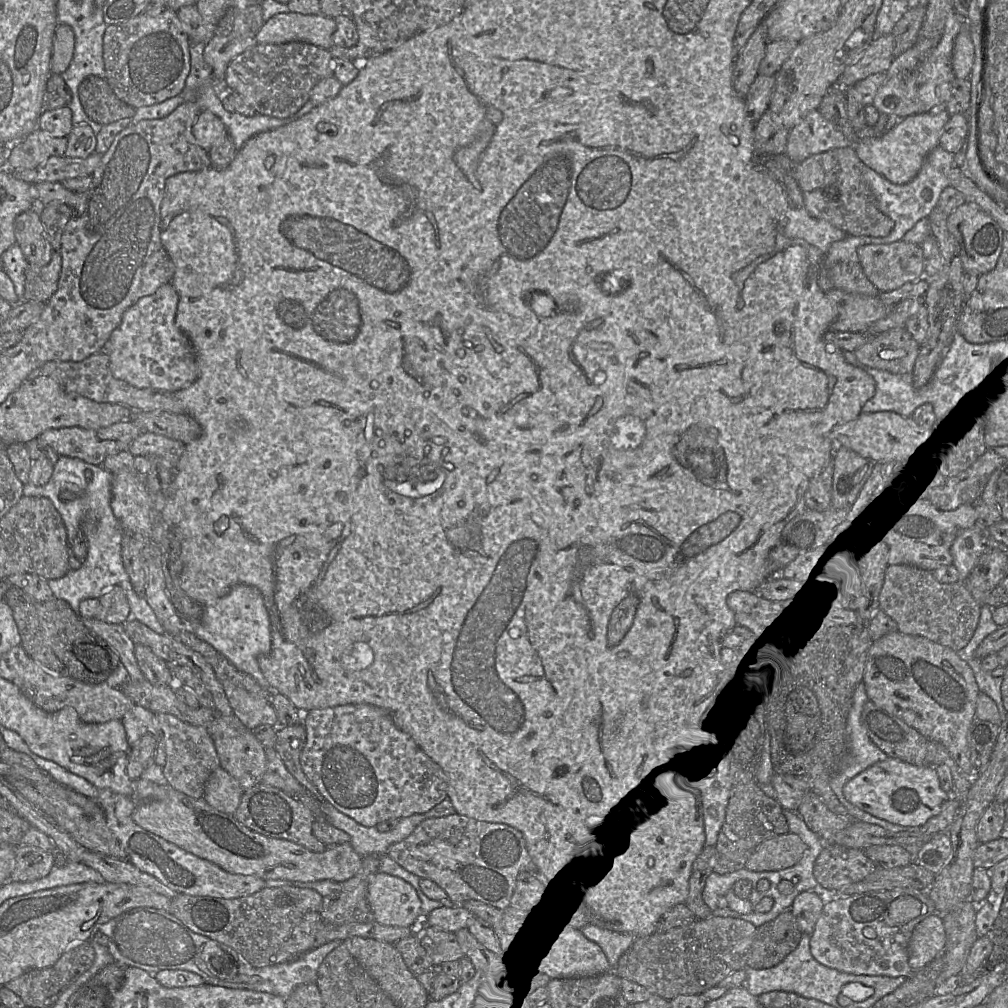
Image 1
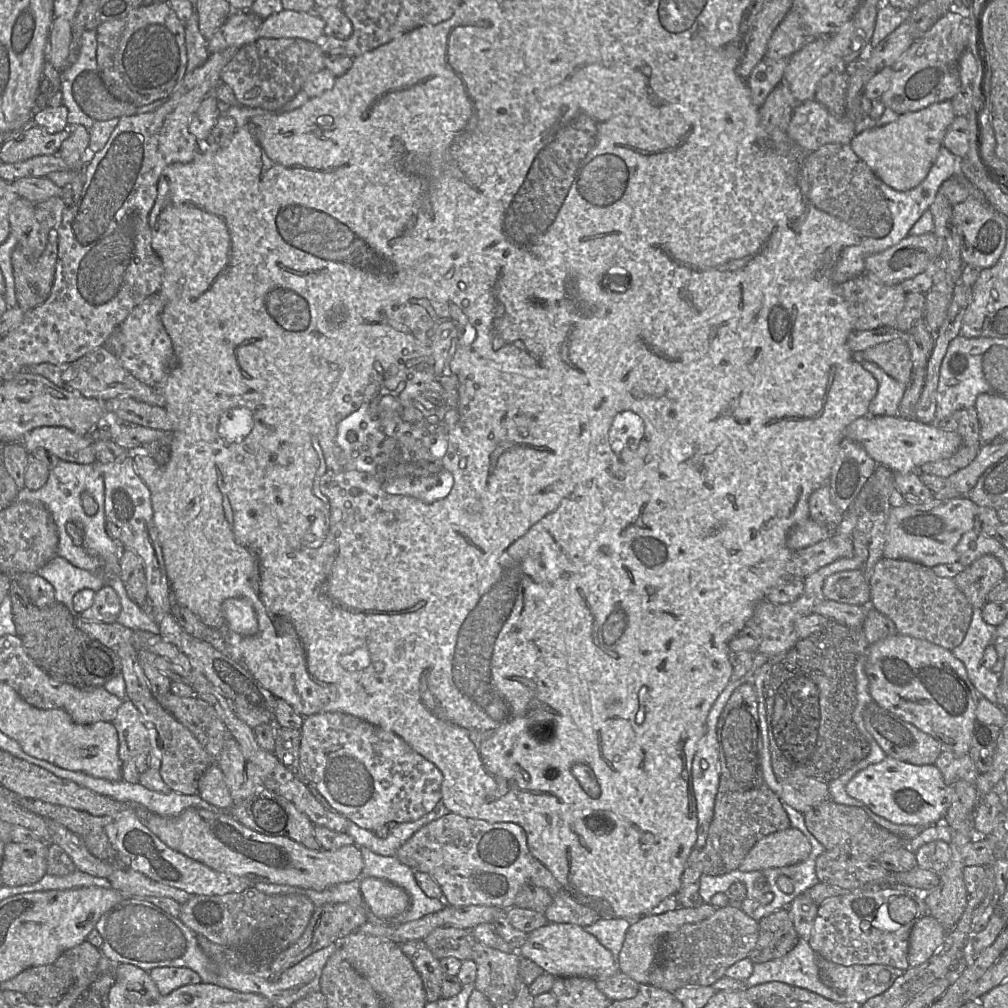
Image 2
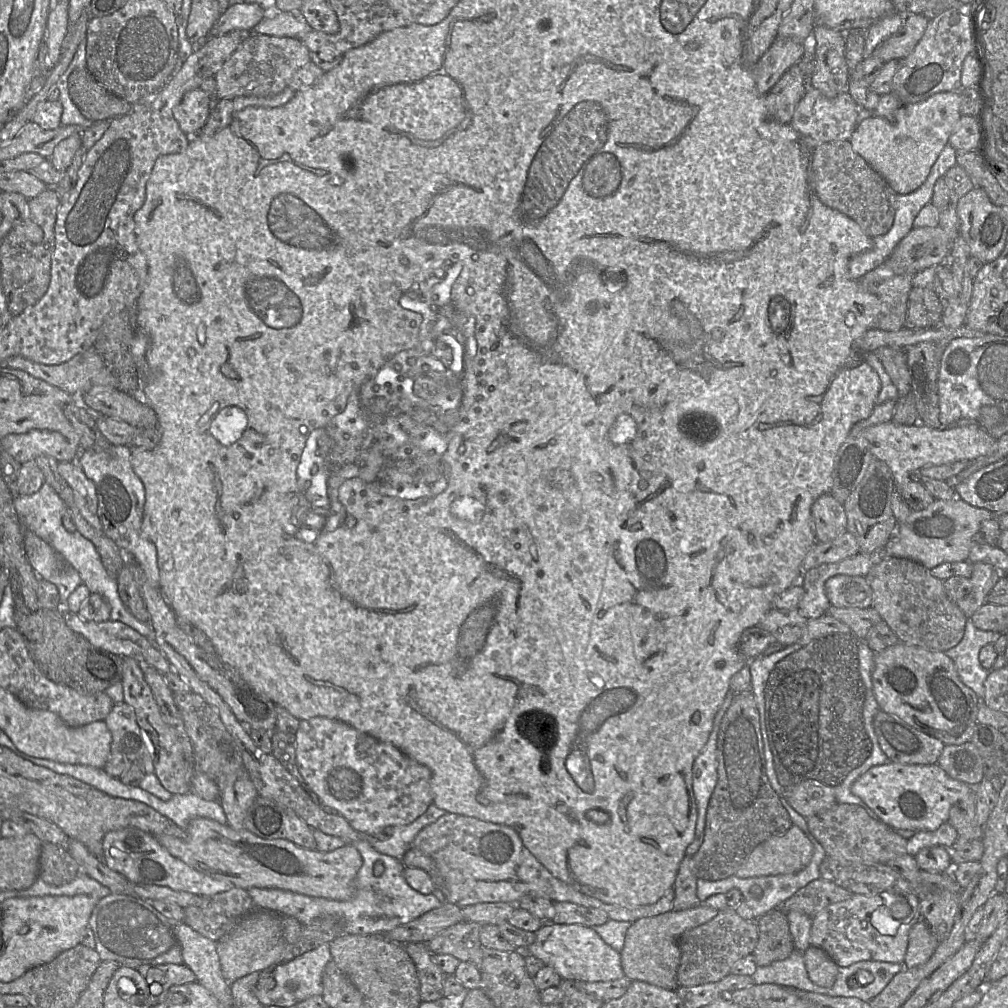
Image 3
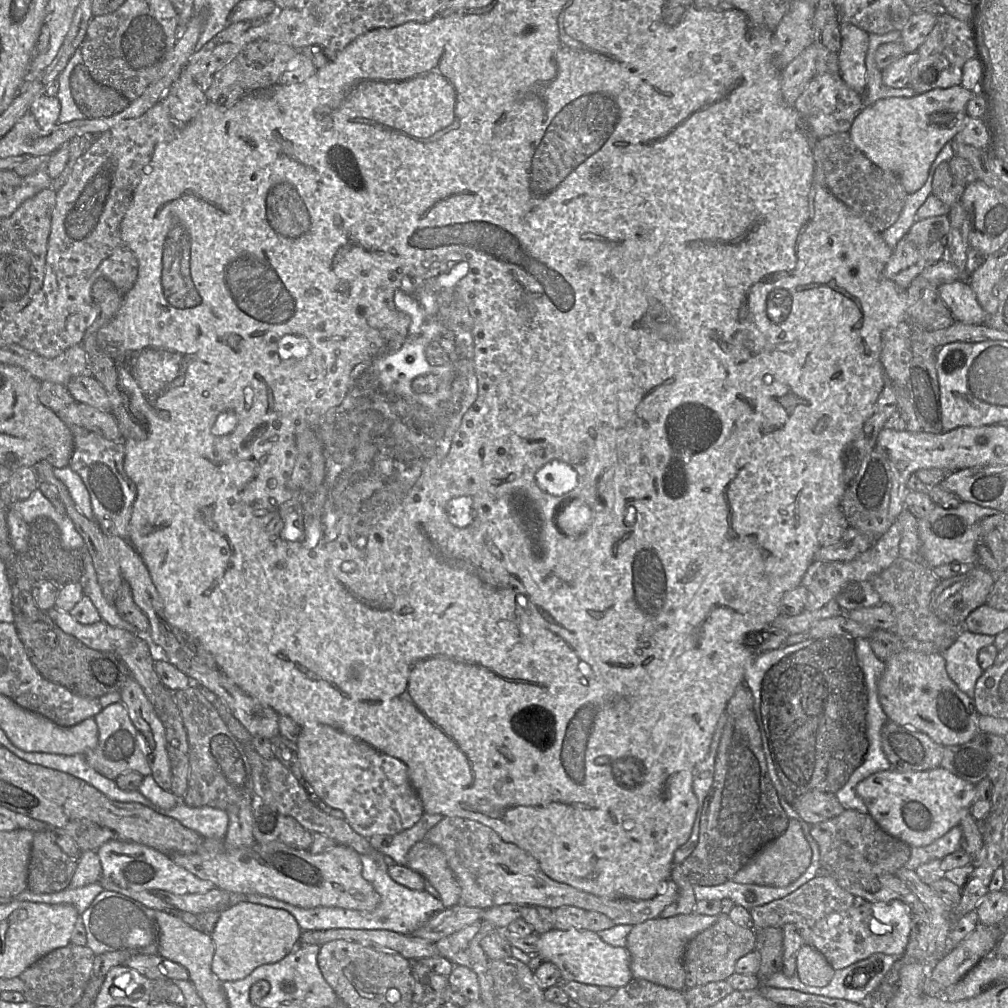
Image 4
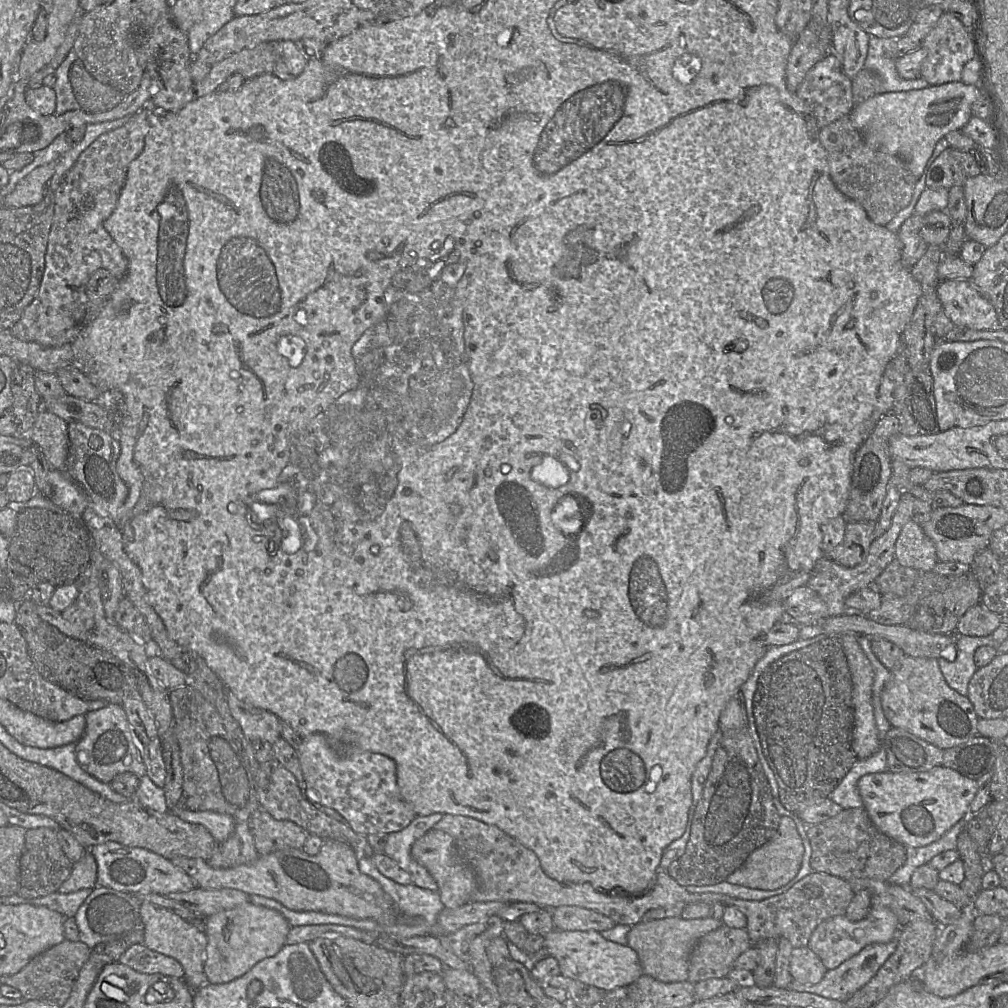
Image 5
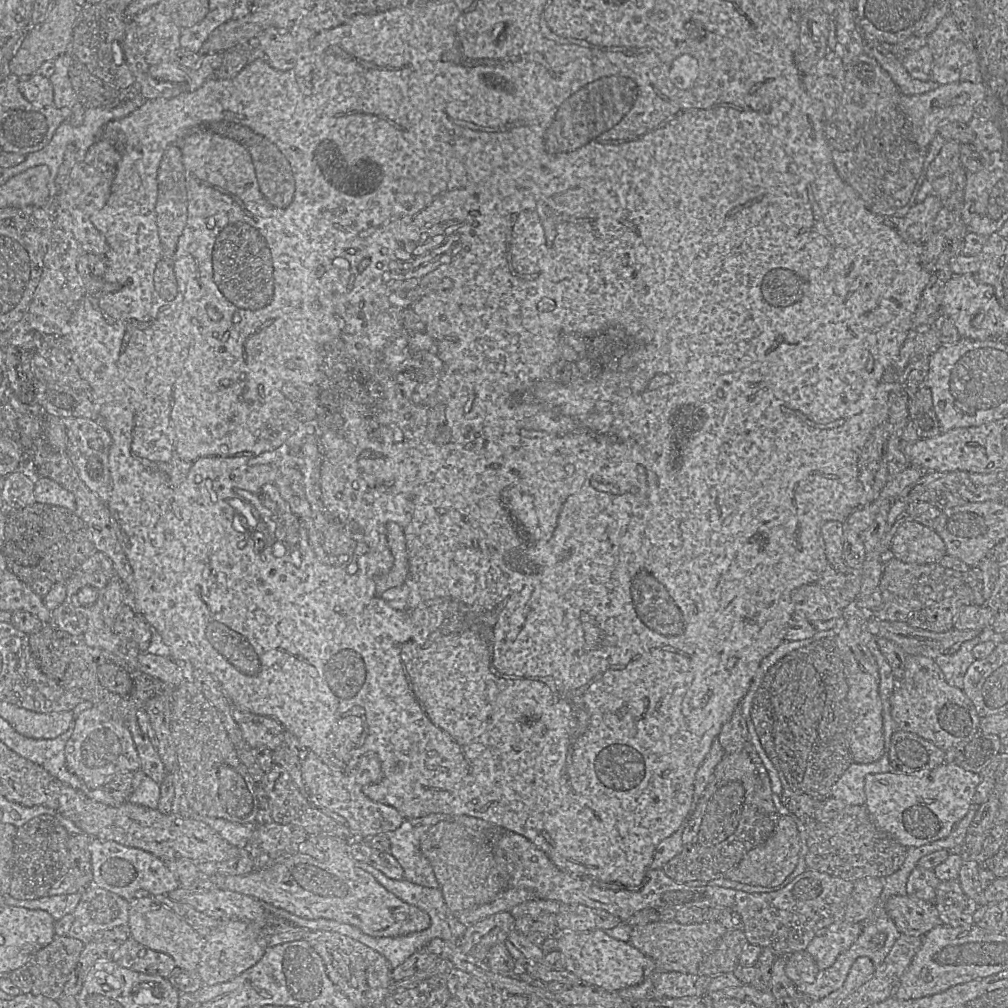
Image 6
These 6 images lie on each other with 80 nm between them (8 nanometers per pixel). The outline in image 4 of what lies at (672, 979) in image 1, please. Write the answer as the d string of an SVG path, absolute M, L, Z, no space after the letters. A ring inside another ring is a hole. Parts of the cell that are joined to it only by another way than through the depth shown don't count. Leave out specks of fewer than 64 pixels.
M720 913L718 917L714 925L697 934L686 945L683 955L686 988L726 980L735 973L738 959L755 950L756 932L753 928L736 925L728 914Z

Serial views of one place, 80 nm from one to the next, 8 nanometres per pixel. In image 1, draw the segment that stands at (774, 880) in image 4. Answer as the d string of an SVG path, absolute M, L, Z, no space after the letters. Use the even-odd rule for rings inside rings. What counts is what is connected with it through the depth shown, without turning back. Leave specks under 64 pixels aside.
M788 830L759 843L744 868L751 871L781 870L795 865L806 848L807 845L801 837Z

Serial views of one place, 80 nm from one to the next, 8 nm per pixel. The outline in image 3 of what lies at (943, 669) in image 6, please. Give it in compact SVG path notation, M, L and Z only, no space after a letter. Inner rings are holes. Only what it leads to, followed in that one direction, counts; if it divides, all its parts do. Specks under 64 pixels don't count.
M967 618L961 641L944 653L953 660L961 681L983 699L985 680L991 669L982 667L979 651L986 644L994 644L1001 633L983 631L975 627L971 618Z

